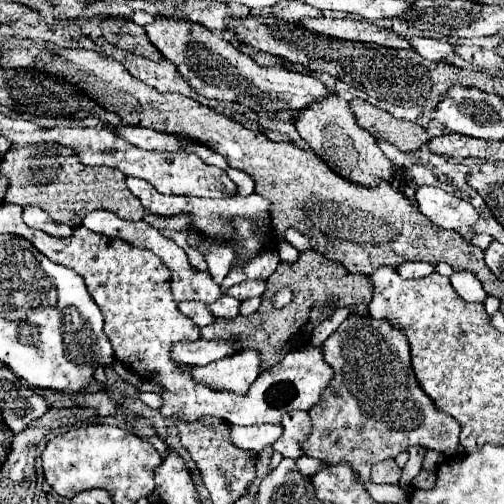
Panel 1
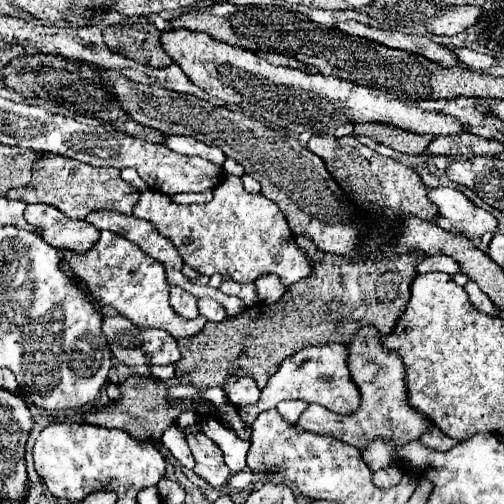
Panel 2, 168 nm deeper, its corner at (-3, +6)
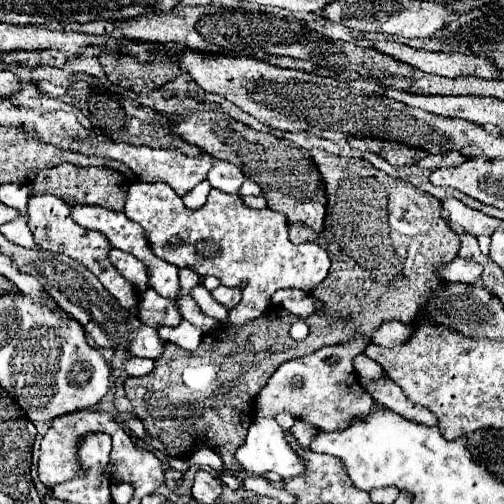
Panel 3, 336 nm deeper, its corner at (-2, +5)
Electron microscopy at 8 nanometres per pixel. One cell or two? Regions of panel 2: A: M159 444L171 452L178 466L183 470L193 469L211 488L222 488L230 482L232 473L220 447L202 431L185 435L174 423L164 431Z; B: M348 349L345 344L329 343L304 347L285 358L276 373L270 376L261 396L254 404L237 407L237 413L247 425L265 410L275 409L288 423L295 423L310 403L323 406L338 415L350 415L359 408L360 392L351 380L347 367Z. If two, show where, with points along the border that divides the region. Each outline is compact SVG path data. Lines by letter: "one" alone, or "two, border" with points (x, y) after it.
A: two, border (185, 435), (185, 442), (194, 459), (193, 469)
B: two, border (308, 404), (300, 399), (283, 400), (275, 408)

